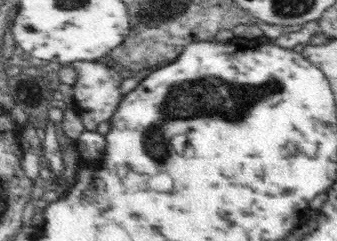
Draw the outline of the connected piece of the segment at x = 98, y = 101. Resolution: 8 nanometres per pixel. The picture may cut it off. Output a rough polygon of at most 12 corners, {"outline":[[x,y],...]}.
{"outline":[[92,61],[78,72],[74,110],[87,130],[109,121],[123,79]]}

